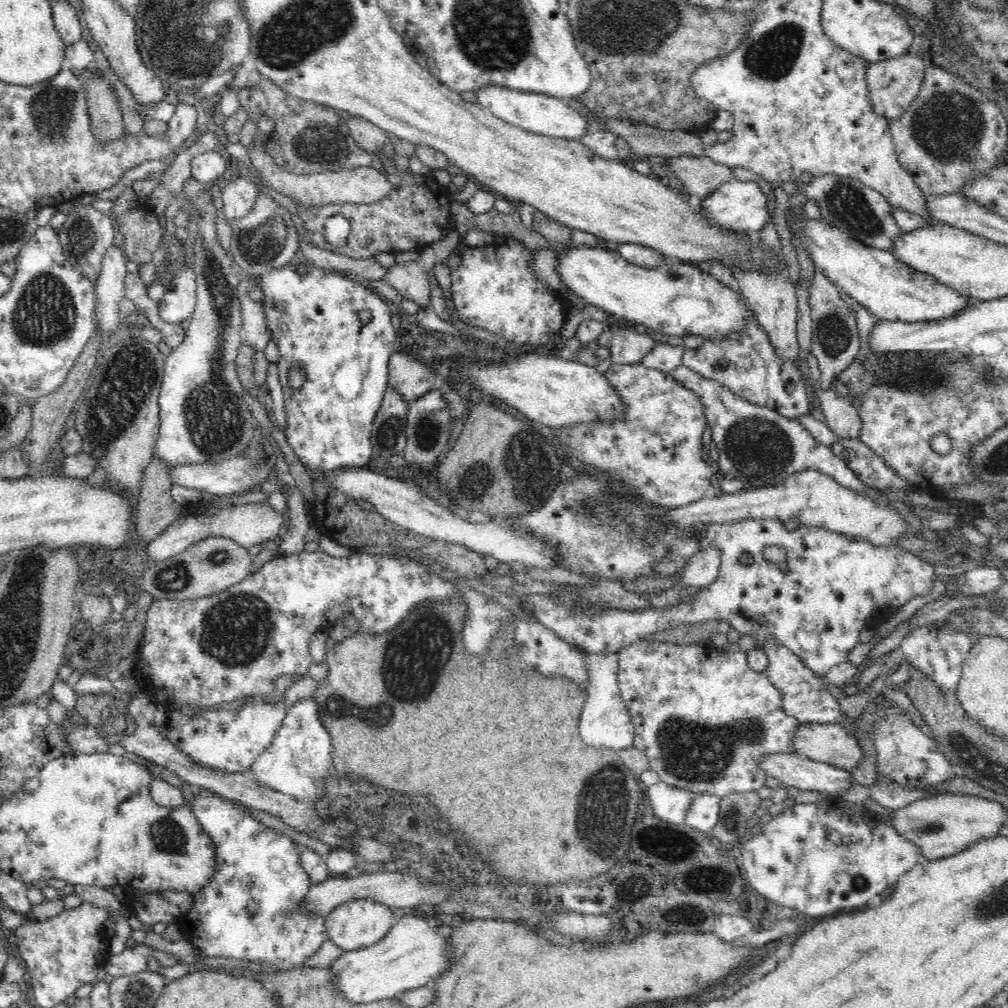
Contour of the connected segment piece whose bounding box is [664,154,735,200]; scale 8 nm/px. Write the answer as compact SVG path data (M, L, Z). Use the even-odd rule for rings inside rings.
M705 154L702 157L670 158L668 162L664 162L664 168L666 175L674 175L682 182L683 190L696 200L703 199L718 190L722 184L735 179L732 169L713 162Z

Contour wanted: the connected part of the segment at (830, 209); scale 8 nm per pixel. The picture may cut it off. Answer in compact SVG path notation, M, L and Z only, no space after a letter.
M826 174L814 177L810 183L802 183L798 179L796 184L809 199L815 200L824 220L853 240L877 250L891 251L894 240L902 234L892 216L893 207L882 193L854 178Z

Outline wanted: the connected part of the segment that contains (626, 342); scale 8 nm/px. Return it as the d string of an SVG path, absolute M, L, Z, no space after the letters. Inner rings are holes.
M621 328L613 333L610 360L614 365L640 363L654 343L650 333L639 334L634 328Z

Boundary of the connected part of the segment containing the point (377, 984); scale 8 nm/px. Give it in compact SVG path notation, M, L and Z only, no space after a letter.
M420 913L405 914L395 919L392 928L378 941L363 949L345 951L345 953L333 961L330 971L336 975L336 987L340 989L340 995L346 997L346 1001L354 1003L369 1003L384 999L391 999L404 991L432 985L434 978L442 976L450 968L449 937L444 937L436 928L428 925Z

